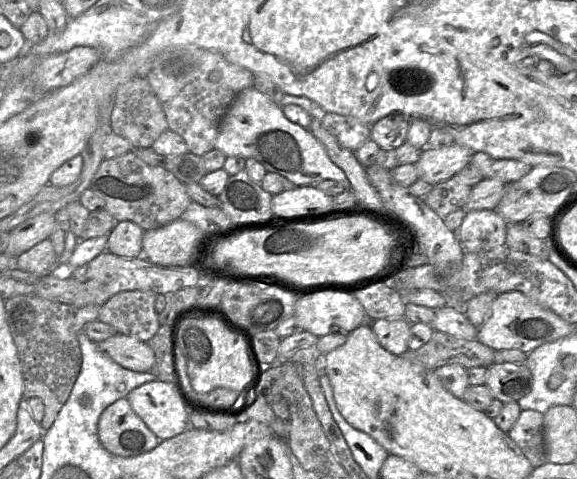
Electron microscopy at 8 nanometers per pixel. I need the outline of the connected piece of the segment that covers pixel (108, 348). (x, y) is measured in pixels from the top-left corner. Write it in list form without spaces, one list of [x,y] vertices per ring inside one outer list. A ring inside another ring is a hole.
[[[124,334],[97,343],[99,349],[120,366],[135,372],[150,372],[155,364],[155,354],[147,342]]]

